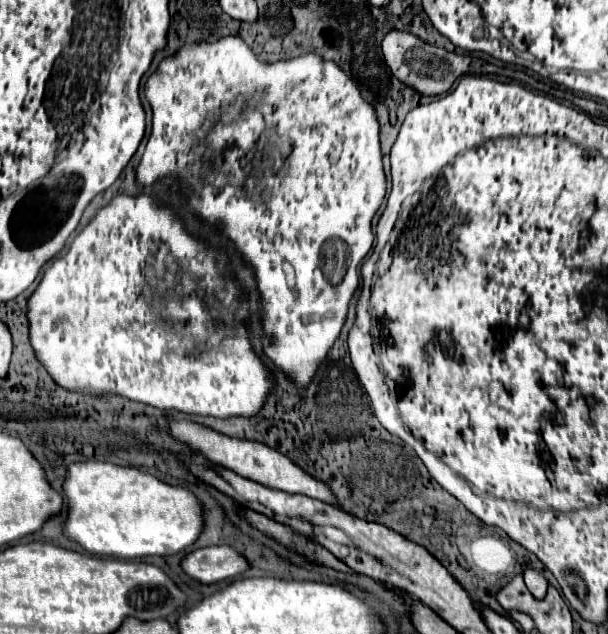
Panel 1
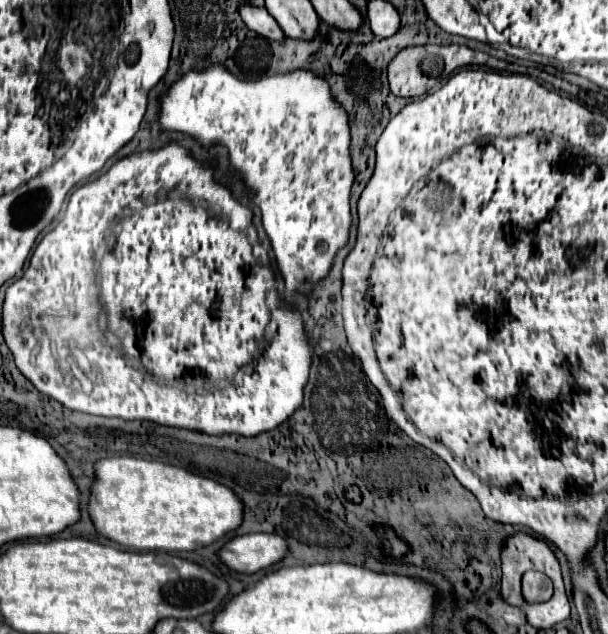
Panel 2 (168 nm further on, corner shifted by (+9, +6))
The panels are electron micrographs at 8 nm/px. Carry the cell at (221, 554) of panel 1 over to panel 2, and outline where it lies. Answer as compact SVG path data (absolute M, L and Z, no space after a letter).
M248 534L232 538L220 552L220 560L236 572L254 574L274 566L288 554L288 542L278 534Z

